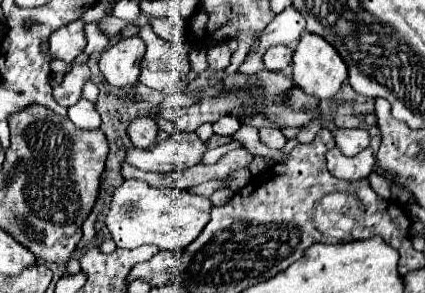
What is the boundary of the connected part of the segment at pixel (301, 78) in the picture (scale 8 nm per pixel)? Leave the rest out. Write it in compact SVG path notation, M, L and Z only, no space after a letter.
M302 35L296 55L294 55L294 65L292 65L292 79L294 83L306 93L316 97L318 101L330 101L336 97L336 93L340 91L342 83L346 81L346 73L348 69L344 67L344 61L340 59L340 55L336 55L334 47L330 43L326 43L324 39L320 39L318 35Z

